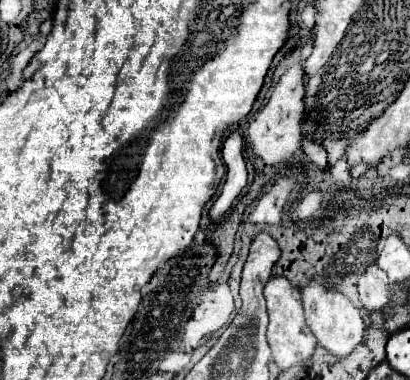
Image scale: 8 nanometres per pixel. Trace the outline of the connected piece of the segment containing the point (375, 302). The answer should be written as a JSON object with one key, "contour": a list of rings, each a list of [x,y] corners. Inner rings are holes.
{"contour":[[[377,264],[367,266],[367,270],[359,276],[359,298],[363,302],[365,312],[377,312],[383,306],[387,306],[391,290],[389,290],[389,278],[383,270],[379,270]]]}

